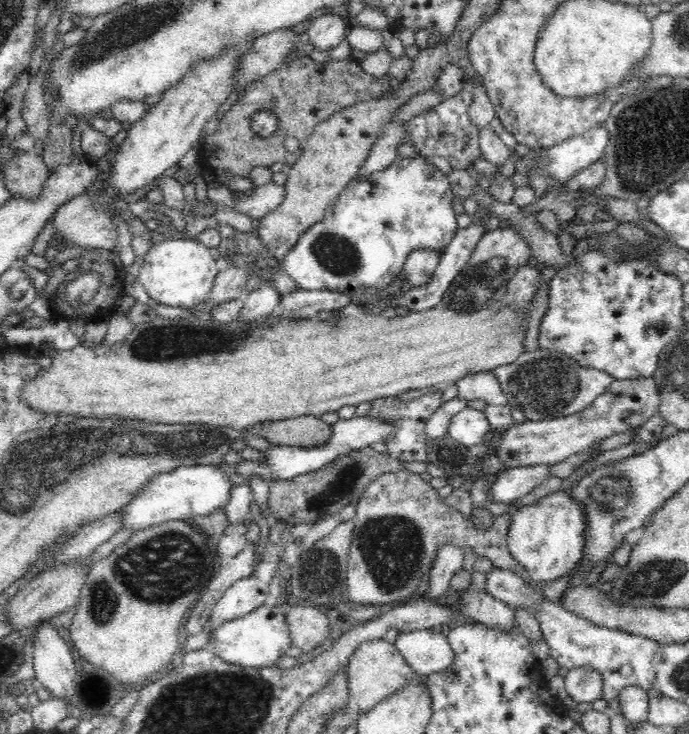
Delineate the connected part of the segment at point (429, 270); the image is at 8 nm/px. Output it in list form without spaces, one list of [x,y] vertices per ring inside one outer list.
[[[412,250],[398,277],[405,277],[404,284],[409,283],[413,287],[430,282],[432,275],[436,272],[442,253],[443,250],[440,250],[440,252],[435,250]]]

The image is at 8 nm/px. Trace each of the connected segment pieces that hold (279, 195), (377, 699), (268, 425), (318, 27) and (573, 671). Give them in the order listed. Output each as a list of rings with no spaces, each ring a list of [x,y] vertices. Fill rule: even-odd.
[[[273,182],[255,187],[251,194],[244,193],[235,197],[235,209],[251,219],[262,219],[282,201],[285,188]]]
[[[385,638],[370,640],[358,646],[348,662],[346,675],[349,681],[351,704],[362,713],[372,710],[386,698],[397,694],[396,692],[402,690],[408,682],[416,682],[424,677],[408,665],[395,644],[386,641]]]
[[[304,415],[278,421],[268,421],[260,425],[260,435],[274,446],[294,446],[302,448],[317,448],[326,445],[333,434],[333,426],[323,422],[322,417]]]
[[[328,11],[316,18],[307,29],[309,42],[316,50],[329,50],[338,46],[343,40],[348,40],[346,24],[340,16],[333,16]]]
[[[587,666],[571,668],[565,676],[565,688],[576,702],[590,702],[603,699],[601,674]]]

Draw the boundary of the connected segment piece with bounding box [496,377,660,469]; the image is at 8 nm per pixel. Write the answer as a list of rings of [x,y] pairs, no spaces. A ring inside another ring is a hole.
[[[653,377],[614,379],[587,409],[581,410],[580,414],[538,422],[526,420],[522,424],[510,425],[502,436],[496,454],[505,465],[505,469],[536,464],[555,465],[572,455],[586,451],[595,441],[604,441],[610,436],[634,431],[652,419],[658,413],[659,406],[660,391]]]

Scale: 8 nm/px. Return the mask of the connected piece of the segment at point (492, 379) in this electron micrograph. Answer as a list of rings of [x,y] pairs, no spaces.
[[[493,371],[475,372],[455,382],[460,400],[484,400],[490,406],[508,405],[498,379]]]

